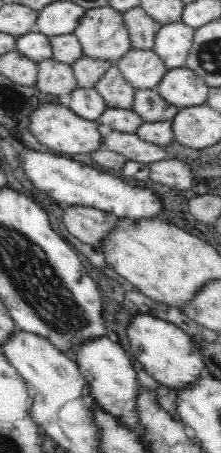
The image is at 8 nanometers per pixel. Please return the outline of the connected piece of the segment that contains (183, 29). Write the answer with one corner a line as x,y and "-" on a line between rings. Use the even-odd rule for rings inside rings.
182,21
165,24
157,31
152,51
162,58
168,69
185,67
195,31

